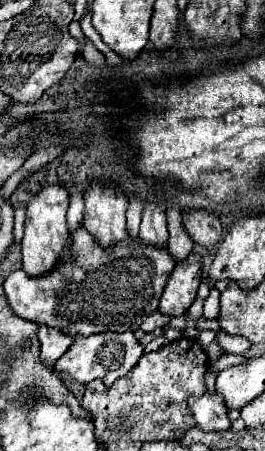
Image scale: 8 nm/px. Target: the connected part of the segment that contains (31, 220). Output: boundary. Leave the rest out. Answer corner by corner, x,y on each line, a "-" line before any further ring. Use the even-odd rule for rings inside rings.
52,184
40,190
28,204
26,204
26,222
24,222
24,238
22,238
22,258
24,258
24,272
28,276
40,276
50,272
62,256
66,244
70,244
70,234
66,226
66,210
70,204
70,194
64,184

